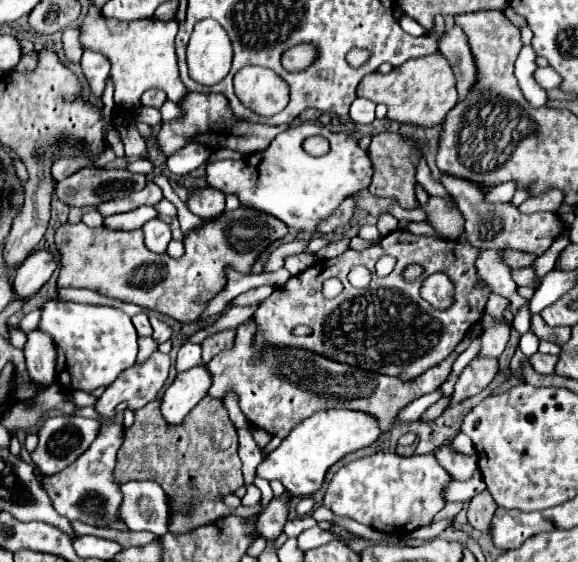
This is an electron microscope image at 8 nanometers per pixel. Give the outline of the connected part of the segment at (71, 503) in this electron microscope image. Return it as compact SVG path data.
M101 425L101 431L97 439L91 443L91 447L69 467L63 469L57 475L45 477L43 487L55 507L55 511L69 521L83 521L87 525L103 527L111 521L117 521L117 503L121 503L121 489L113 483L113 467L115 467L115 455L119 451L119 443L123 439L123 425Z

